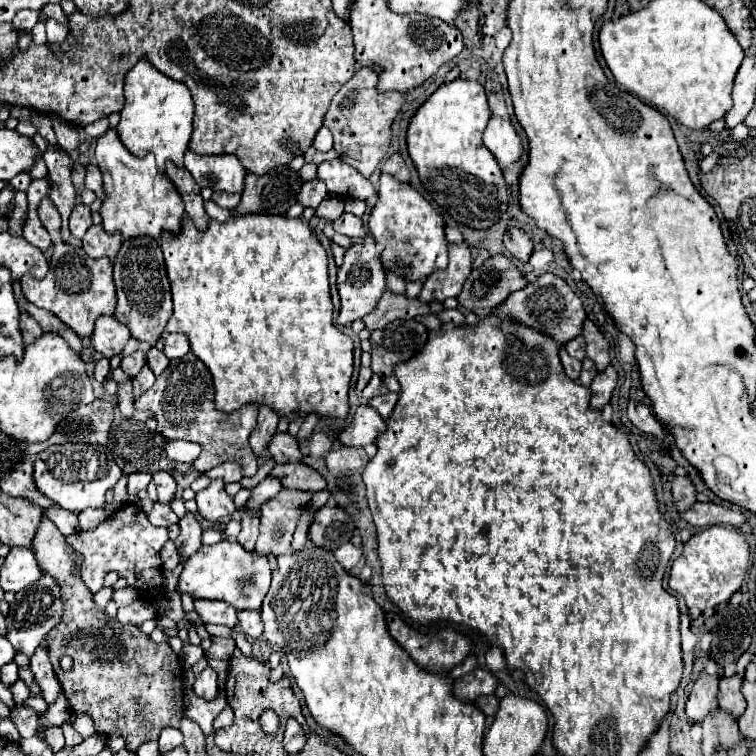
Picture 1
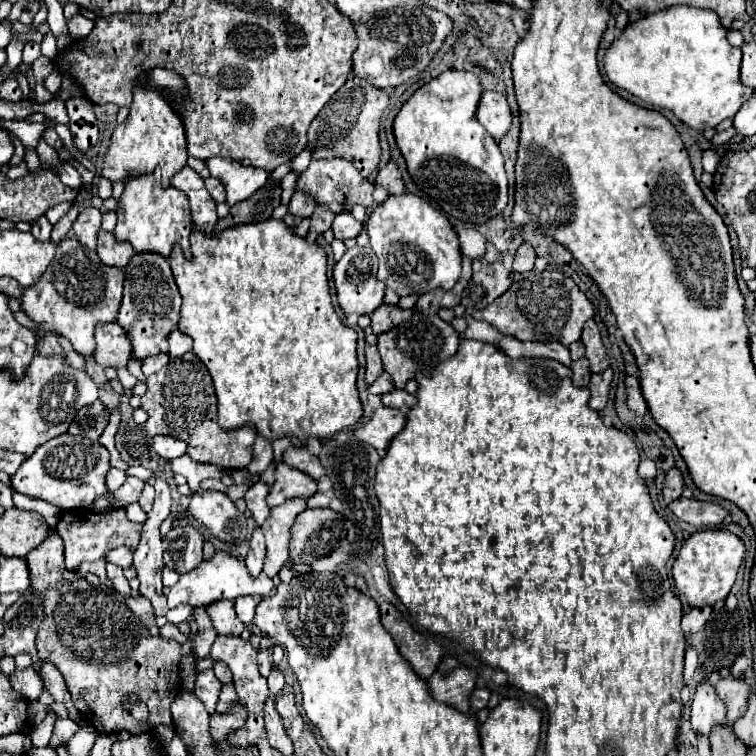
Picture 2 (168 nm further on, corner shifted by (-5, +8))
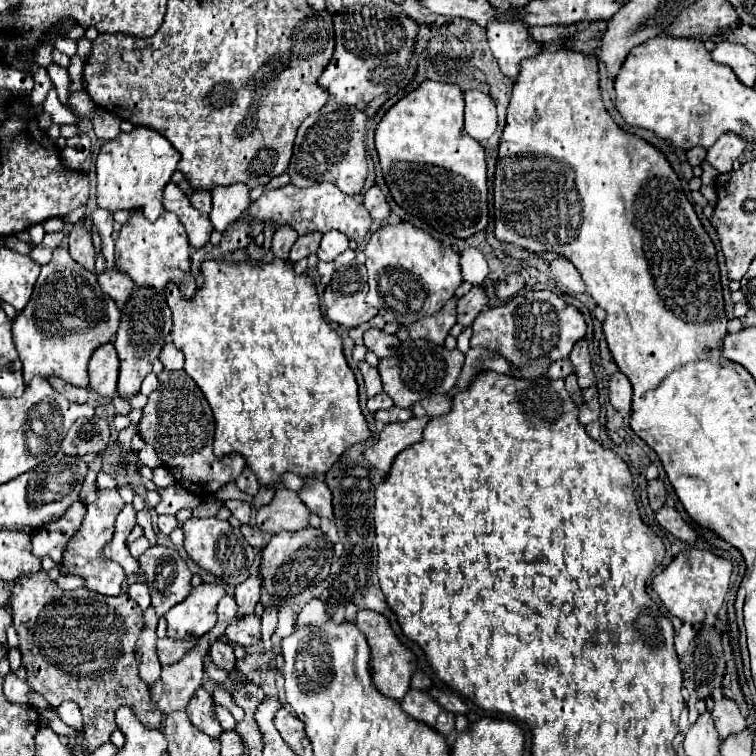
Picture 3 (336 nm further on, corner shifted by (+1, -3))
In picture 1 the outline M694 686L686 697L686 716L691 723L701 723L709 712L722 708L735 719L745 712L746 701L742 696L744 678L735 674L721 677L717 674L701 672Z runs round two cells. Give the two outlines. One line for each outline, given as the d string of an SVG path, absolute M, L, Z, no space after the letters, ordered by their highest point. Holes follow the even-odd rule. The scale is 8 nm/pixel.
M701 672L686 697L686 716L691 723L701 723L709 712L718 708L718 688L720 678L717 674Z
M735 674L731 677L721 677L718 688L718 707L729 712L735 719L745 712L746 701L742 696L744 678Z

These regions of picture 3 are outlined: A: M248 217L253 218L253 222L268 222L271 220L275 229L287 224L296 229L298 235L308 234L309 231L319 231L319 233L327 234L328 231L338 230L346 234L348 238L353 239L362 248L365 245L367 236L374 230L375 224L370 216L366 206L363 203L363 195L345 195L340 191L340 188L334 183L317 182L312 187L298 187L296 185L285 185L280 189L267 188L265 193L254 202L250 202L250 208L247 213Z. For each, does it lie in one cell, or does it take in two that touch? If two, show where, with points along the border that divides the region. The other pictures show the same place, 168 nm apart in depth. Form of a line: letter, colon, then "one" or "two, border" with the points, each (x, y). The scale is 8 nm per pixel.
A: one

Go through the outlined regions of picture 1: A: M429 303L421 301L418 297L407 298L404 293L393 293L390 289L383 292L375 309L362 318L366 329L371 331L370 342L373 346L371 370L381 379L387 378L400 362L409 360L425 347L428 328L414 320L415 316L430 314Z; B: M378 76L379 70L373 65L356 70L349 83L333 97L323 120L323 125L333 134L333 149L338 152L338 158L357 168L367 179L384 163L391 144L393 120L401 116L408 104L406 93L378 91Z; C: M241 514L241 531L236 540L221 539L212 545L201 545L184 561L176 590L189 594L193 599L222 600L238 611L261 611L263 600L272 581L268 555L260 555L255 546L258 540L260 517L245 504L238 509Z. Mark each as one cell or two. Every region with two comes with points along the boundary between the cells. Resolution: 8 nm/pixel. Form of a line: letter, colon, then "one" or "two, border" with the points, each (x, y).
A: two, border (413, 319), (396, 319), (389, 321), (383, 327), (375, 328), (371, 331)
B: one
C: two, border (234, 540), (246, 549), (254, 549)

